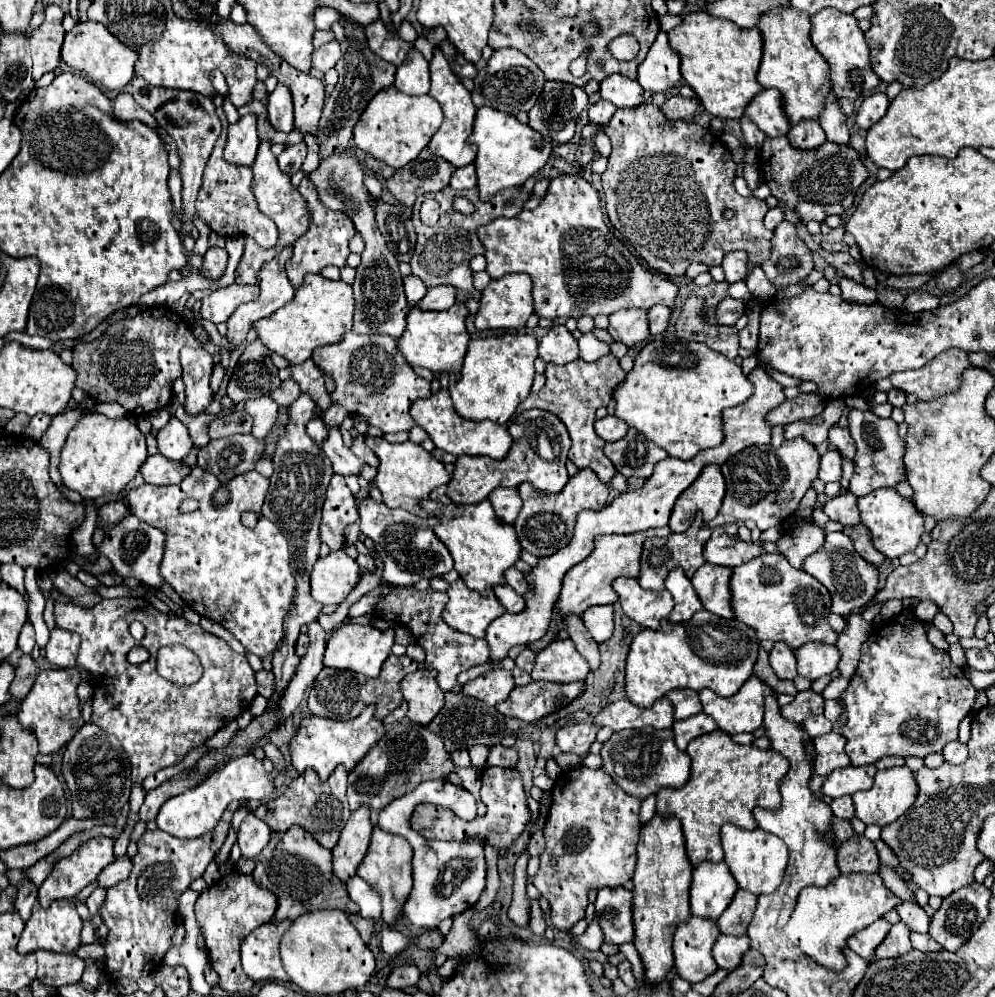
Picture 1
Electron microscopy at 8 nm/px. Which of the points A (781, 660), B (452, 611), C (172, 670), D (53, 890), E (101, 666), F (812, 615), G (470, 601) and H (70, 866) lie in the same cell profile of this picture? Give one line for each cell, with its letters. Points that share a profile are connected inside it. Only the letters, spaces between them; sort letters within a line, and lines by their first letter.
A
B G
C
D H
E
F

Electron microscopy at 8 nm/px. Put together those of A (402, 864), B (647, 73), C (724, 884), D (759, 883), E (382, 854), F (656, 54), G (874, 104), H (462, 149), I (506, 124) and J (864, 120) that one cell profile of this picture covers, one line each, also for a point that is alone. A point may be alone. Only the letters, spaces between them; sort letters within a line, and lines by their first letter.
A E
B F
C
D
G J
H
I

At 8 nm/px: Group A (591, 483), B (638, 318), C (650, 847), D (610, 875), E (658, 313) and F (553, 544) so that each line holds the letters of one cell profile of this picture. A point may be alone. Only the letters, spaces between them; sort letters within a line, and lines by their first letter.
A F
B
C
D
E

